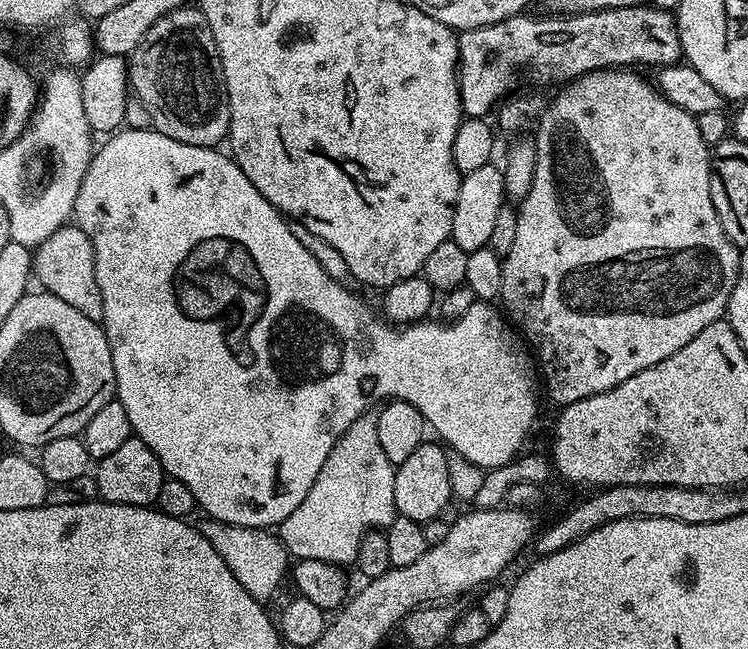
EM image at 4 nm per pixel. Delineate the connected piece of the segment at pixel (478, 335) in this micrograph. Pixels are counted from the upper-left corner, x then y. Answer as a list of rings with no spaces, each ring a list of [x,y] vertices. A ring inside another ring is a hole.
[[[125,127],[123,130],[109,135],[105,140],[108,141],[101,148],[99,145],[93,151],[92,161],[86,170],[86,176],[82,178],[82,186],[78,190],[78,198],[74,202],[74,223],[77,228],[81,228],[84,231],[86,238],[90,238],[90,242],[94,246],[94,266],[96,267],[96,277],[98,278],[98,290],[102,290],[102,306],[104,307],[102,327],[104,333],[108,335],[110,354],[114,358],[114,374],[116,375],[115,399],[120,400],[122,407],[126,409],[126,415],[130,418],[130,426],[132,427],[135,439],[146,442],[146,446],[150,446],[150,450],[154,450],[158,462],[171,479],[184,483],[190,489],[190,494],[194,494],[196,499],[197,509],[201,513],[204,511],[203,515],[205,517],[238,527],[275,529],[283,520],[290,518],[290,514],[294,514],[294,510],[298,510],[298,506],[302,506],[302,498],[306,498],[306,494],[310,494],[310,486],[314,486],[314,478],[318,478],[318,472],[322,470],[322,462],[326,462],[326,458],[330,458],[330,450],[334,450],[334,446],[340,441],[341,434],[346,430],[350,430],[352,423],[358,417],[365,415],[371,409],[368,407],[375,400],[380,400],[379,402],[387,400],[405,400],[410,402],[410,406],[414,406],[414,410],[418,410],[418,414],[422,414],[425,425],[431,431],[433,428],[441,436],[439,439],[449,449],[456,451],[462,458],[468,459],[470,463],[476,464],[480,469],[489,470],[502,467],[504,464],[508,464],[517,458],[518,453],[521,451],[519,448],[523,446],[524,439],[527,438],[528,431],[531,430],[532,423],[536,420],[536,384],[538,388],[538,372],[534,367],[533,357],[530,355],[525,341],[509,327],[505,317],[499,311],[496,313],[492,309],[493,305],[491,303],[478,302],[474,306],[470,306],[470,310],[466,310],[466,314],[462,314],[459,320],[451,322],[435,324],[432,318],[425,318],[415,324],[393,326],[377,309],[376,313],[374,309],[367,308],[355,296],[357,293],[353,289],[334,282],[334,278],[330,278],[330,274],[326,274],[326,270],[322,270],[322,266],[315,260],[314,254],[310,254],[310,250],[306,250],[306,246],[302,246],[302,242],[298,242],[298,238],[294,238],[292,224],[285,219],[274,205],[266,202],[266,198],[262,198],[262,194],[258,194],[254,182],[250,182],[250,178],[246,178],[246,174],[242,174],[242,170],[236,165],[236,161],[232,159],[231,155],[224,153],[223,156],[220,150],[216,148],[190,146],[186,142],[178,142],[174,138],[170,138],[166,134],[162,134],[152,128],[130,129]]]

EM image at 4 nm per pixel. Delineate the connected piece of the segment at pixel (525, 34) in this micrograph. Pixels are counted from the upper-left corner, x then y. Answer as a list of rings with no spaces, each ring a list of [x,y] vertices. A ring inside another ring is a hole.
[[[648,2],[573,16],[528,15],[511,16],[490,26],[466,28],[459,33],[460,110],[465,117],[487,117],[488,111],[495,109],[515,86],[519,68],[528,67],[542,80],[571,82],[587,72],[617,66],[653,64],[653,69],[659,70],[682,60],[675,15]]]

